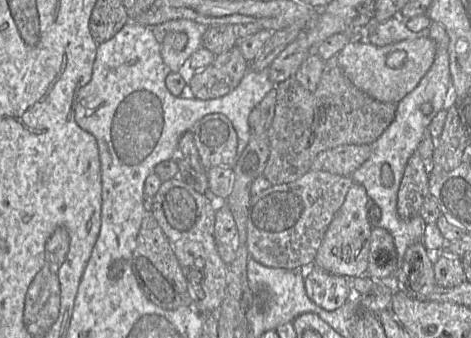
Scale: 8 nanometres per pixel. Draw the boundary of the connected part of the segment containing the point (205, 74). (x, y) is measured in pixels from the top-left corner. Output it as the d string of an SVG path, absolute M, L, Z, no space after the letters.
M238 45L216 55L214 61L201 70L196 70L190 81L195 98L215 99L232 92L250 68Z

